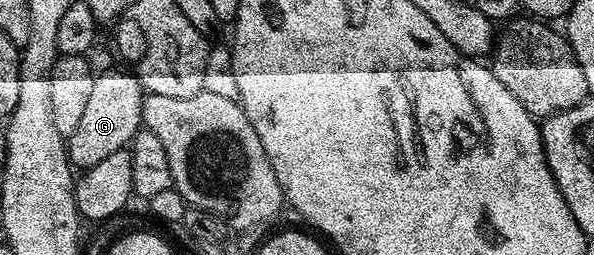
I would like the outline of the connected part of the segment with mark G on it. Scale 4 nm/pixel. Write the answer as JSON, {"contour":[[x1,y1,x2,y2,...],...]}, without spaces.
{"contour":[[100,71,96,75,77,130,73,130,73,134,66,137,67,156,76,169,86,170,97,166,97,162,109,158,109,154,127,148,141,130,145,89,134,72,123,71]]}

